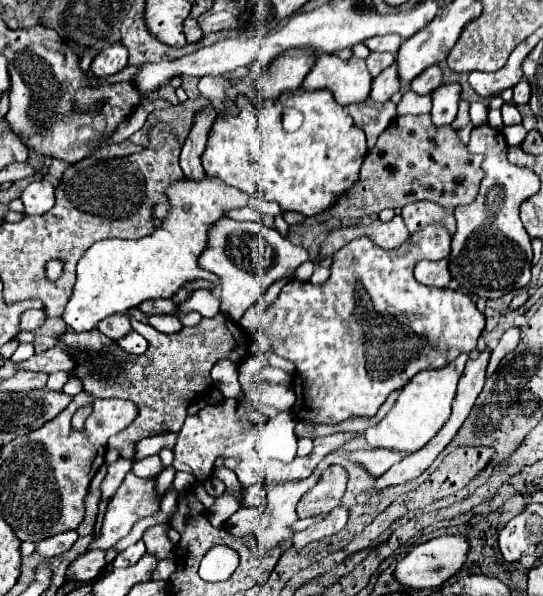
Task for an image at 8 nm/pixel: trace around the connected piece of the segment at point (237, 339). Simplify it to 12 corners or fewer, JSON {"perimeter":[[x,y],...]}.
{"perimeter":[[229,316],[127,354],[101,332],[65,332],[83,390],[137,404],[117,436],[179,432],[215,362],[247,358]]}

